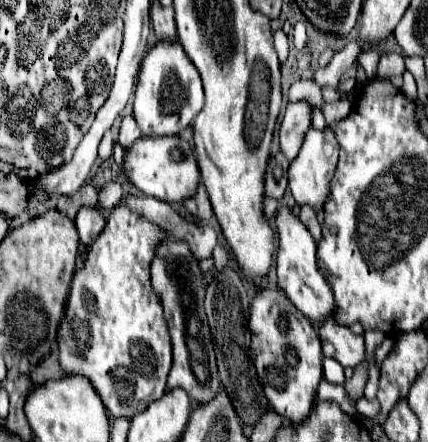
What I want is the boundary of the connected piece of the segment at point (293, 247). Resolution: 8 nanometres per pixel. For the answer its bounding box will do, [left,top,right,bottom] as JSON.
[276,207,334,321]

